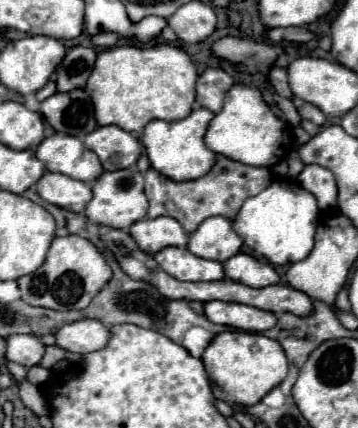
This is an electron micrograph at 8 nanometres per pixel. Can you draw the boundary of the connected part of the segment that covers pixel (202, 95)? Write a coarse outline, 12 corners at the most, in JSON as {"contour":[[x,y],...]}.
{"contour":[[208,67],[196,83],[196,103],[218,113],[234,79]]}

